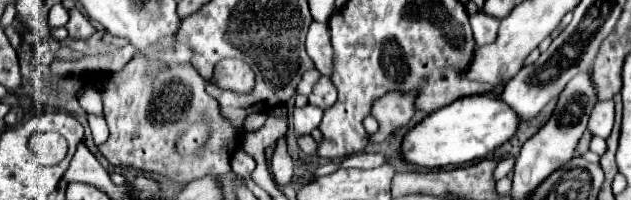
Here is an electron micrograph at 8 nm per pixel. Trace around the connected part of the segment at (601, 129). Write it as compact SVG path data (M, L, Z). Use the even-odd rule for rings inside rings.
M599 101L589 117L589 125L587 129L593 135L599 135L603 139L609 137L611 129L613 129L613 119L615 119L615 111L613 111L613 101Z

